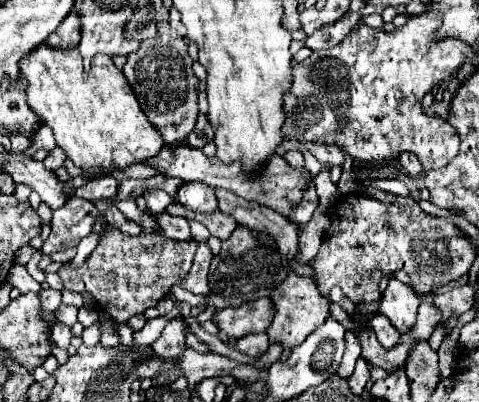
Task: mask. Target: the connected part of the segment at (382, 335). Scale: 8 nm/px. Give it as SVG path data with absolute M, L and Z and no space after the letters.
M375 314L373 318L369 318L369 324L373 326L377 340L383 344L383 348L393 348L399 340L399 332L393 328L393 324L389 324L389 320L381 314Z

